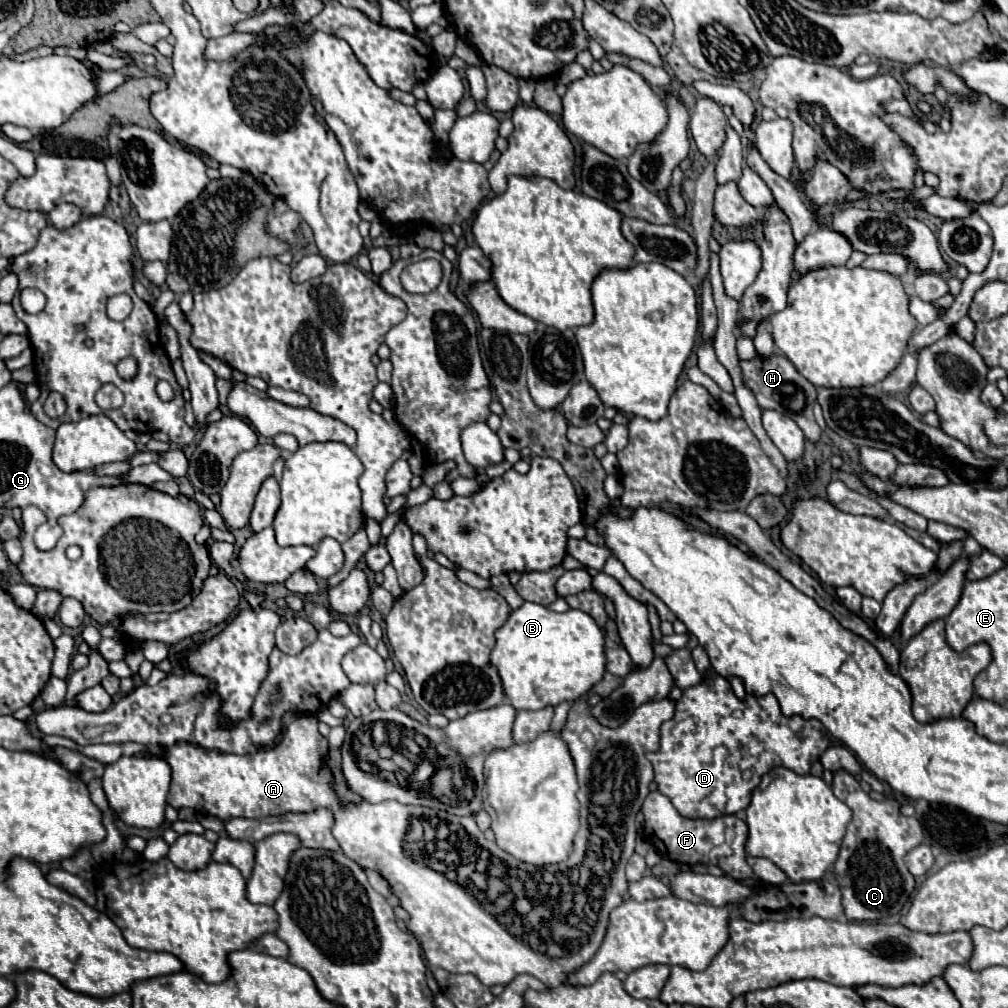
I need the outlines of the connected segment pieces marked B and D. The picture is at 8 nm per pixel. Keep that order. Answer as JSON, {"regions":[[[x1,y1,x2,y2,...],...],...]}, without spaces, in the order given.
{"regions":[[[523,602,523,606,509,612,507,622,497,630,495,640,497,642,491,652,491,664,499,672,505,696,517,710,541,710,547,704,557,706,563,700,575,702,579,696,587,694,589,688,595,686,605,672,603,630,589,614,581,610,567,610,565,614,557,614,541,604]],[[709,672,703,676,703,680,697,684,697,686,691,686,689,690,683,692,681,700,677,702,677,708,675,708,675,716,667,722,661,724,661,746,657,750,657,754,649,754,649,760,653,764,653,770,655,770,655,782,659,784,659,792,665,794,667,798,671,798,673,806,679,810,681,816,685,818,717,818,717,816,725,816,725,814,737,814,741,810,745,810,749,806,749,800,751,800,751,792,757,788,757,784,761,782,761,776,767,774,771,768,775,766,785,766,797,774,809,774,809,768,815,760,819,760,819,756,827,750,829,746,829,736,827,736,827,730,825,726,815,720,815,718,801,718,801,716,783,716,781,710,779,710,779,702,773,694,767,694,767,696,745,696,743,700,739,700,731,688,731,684,715,674,715,672]]]}

